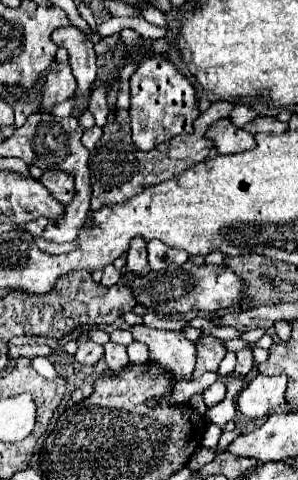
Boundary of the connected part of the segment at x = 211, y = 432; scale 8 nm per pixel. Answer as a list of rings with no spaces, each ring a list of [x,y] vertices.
[[[210,424],[203,434],[201,445],[207,448],[216,449],[222,429],[215,424]]]

